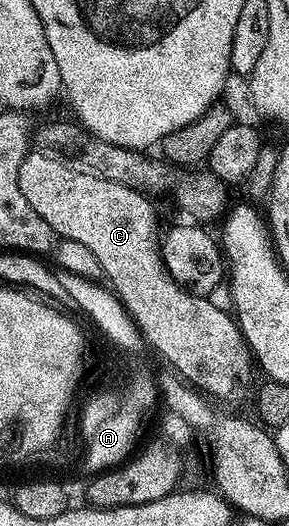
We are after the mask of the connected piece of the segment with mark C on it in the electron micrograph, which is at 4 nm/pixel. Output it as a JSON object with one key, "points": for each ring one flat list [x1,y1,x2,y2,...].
{"points":[[31,151,26,154,24,163,20,163,20,192,24,194,24,199,28,199,28,203,32,206,32,211,36,211,36,215,40,215,40,219,44,219,44,223,48,223,48,227,52,227,52,231,59,238,81,243,83,247,88,247,88,251,92,251,92,255,96,255,96,259,100,262,100,267,104,267,106,272,105,280,112,286,112,292,118,300,121,301,126,312,129,313,131,319,138,326,142,333,145,344,149,346,155,353,158,352,164,360,167,361,169,368,173,370,177,376,185,379,195,389,203,394,209,395,211,398,219,397,222,401,230,401,233,397,238,397,246,389,246,384,250,381,250,365,252,369,252,354,250,346,247,345,242,329,239,327,237,320,229,312,226,313,218,305,213,305,210,297,196,297,186,289,181,289,179,285,172,279,170,272,166,270,166,265,162,261,162,250,160,248,160,229,158,233,158,217,154,214,154,205,149,200,147,194,142,193,138,189,132,187,124,187,120,183,112,183,108,179,99,177,93,171,87,171,85,168,77,167,73,169,70,165,65,165,63,158,58,155,47,155,45,152,37,153]]}

